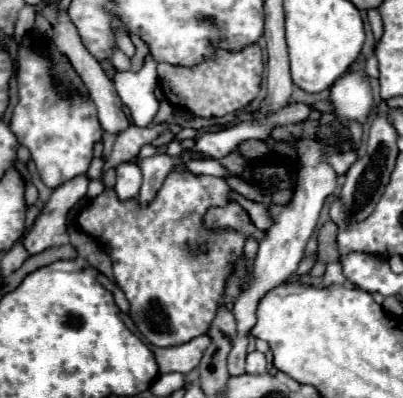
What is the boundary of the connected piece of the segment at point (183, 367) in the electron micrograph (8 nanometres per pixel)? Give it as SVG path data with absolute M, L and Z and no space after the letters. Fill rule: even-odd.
M139 335L147 347L153 351L157 365L159 365L159 373L191 373L197 363L201 361L201 355L205 351L205 347L209 345L209 337L207 335L199 335L195 339L191 339L185 345L177 345L177 347L167 347L167 349L157 349L153 347L143 335Z

